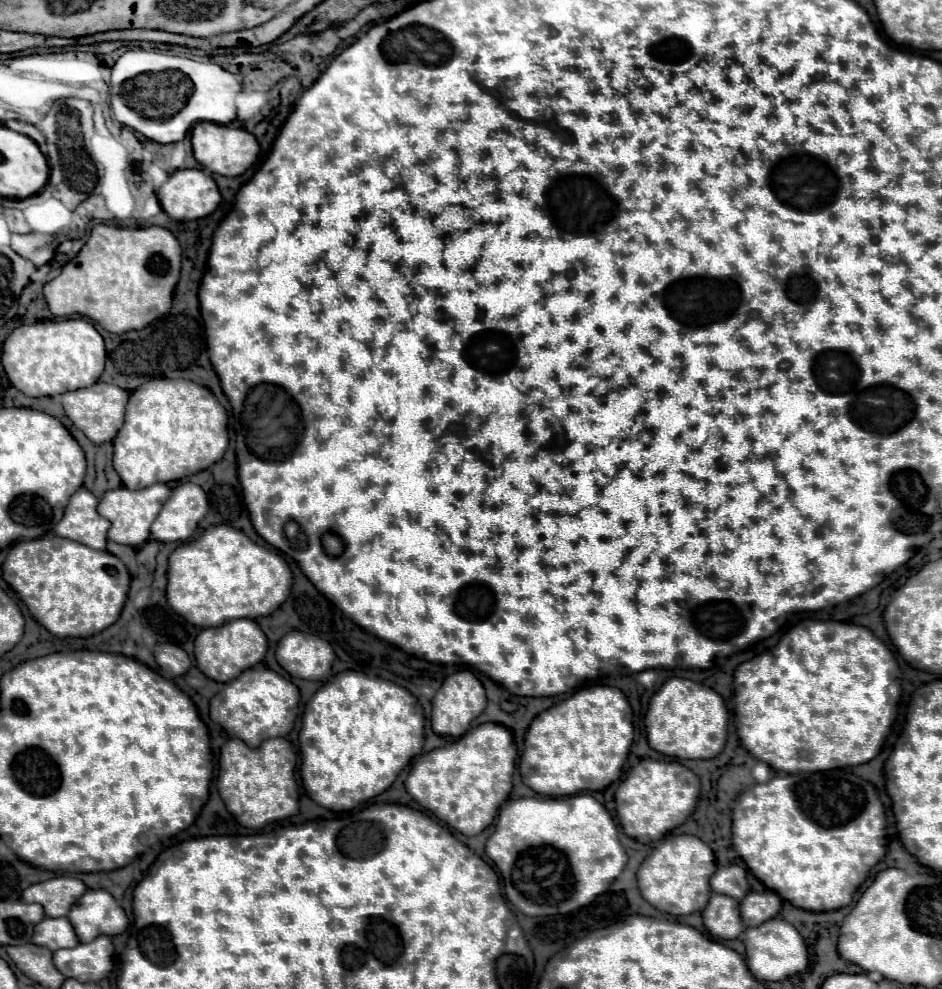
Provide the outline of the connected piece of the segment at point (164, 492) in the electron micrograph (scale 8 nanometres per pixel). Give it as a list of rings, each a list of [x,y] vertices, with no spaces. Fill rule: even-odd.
[[[154,484],[154,486],[148,486],[144,490],[128,490],[128,488],[116,488],[116,490],[110,490],[102,496],[100,504],[98,504],[98,512],[110,520],[110,530],[108,530],[108,538],[118,542],[118,544],[126,544],[126,546],[132,546],[132,548],[138,548],[142,546],[148,538],[150,538],[150,526],[152,522],[156,520],[160,508],[164,506],[164,502],[168,500],[170,496],[170,488],[166,484]]]

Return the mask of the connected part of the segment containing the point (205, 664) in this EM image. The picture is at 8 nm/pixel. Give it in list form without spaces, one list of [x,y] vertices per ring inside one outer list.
[[[240,618],[240,620],[230,620],[218,628],[206,628],[196,636],[194,642],[194,656],[198,662],[198,668],[212,680],[216,682],[230,682],[234,680],[240,672],[252,668],[258,664],[268,650],[268,640],[256,620],[250,618]]]

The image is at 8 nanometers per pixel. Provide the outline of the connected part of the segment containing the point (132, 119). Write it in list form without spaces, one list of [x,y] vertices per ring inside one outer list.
[[[128,50],[112,66],[110,106],[118,122],[158,144],[180,142],[196,122],[230,124],[236,120],[234,98],[242,80],[212,62],[162,54],[160,50]]]

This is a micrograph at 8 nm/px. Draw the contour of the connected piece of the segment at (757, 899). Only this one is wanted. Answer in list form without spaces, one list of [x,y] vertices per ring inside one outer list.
[[[770,890],[768,892],[750,892],[740,902],[740,912],[742,912],[744,924],[748,928],[776,918],[780,914],[780,910],[782,910],[782,898]]]

